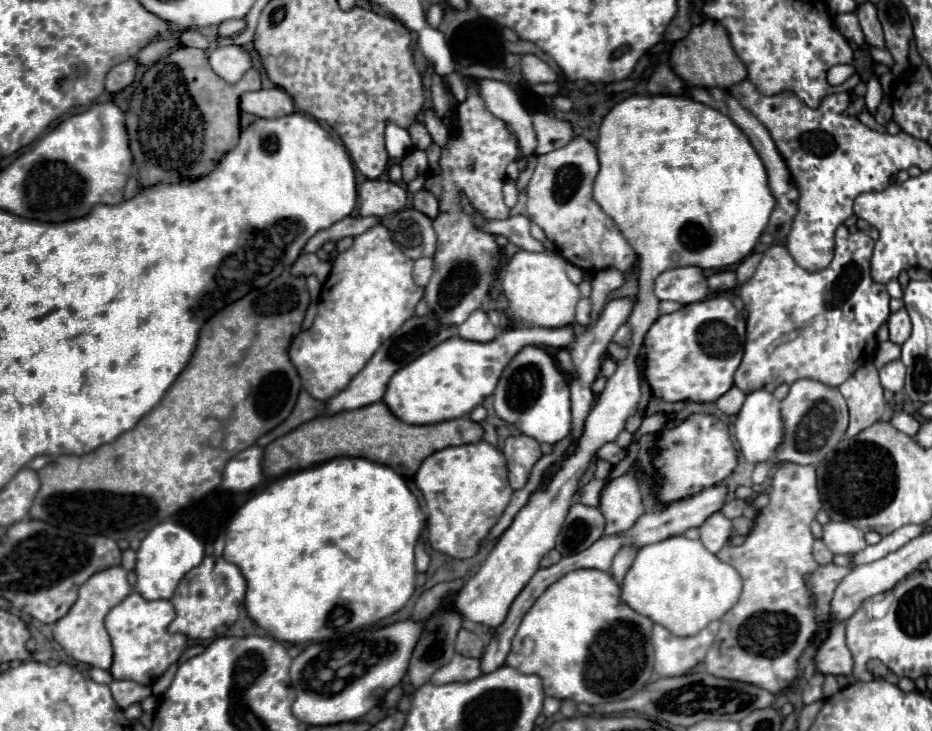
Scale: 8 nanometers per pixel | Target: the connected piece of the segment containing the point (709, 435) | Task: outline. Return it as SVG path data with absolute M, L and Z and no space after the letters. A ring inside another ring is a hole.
M694 414L680 426L666 430L658 440L660 452L654 456L654 466L660 472L660 506L674 500L682 500L690 494L700 492L706 486L714 486L728 478L736 466L736 450L732 446L728 426L720 418L710 414Z

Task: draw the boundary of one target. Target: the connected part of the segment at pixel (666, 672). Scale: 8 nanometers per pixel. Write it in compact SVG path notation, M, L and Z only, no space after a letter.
M714 620L710 622L702 632L696 636L680 638L670 634L664 626L654 624L654 652L656 652L656 662L654 670L658 676L682 676L694 666L698 666L708 648L714 642L714 636L720 628L720 622Z

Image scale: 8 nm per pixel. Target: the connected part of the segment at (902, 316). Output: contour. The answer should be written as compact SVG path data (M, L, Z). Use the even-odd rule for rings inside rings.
M904 308L890 316L888 330L890 330L890 340L894 344L904 344L908 340L908 336L910 336L910 318L908 318Z

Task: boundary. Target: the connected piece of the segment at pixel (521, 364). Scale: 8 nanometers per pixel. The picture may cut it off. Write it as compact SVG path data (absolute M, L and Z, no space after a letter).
M524 346L504 368L494 390L494 410L522 434L536 438L540 444L556 444L570 434L570 392L568 380L554 356L540 346Z

